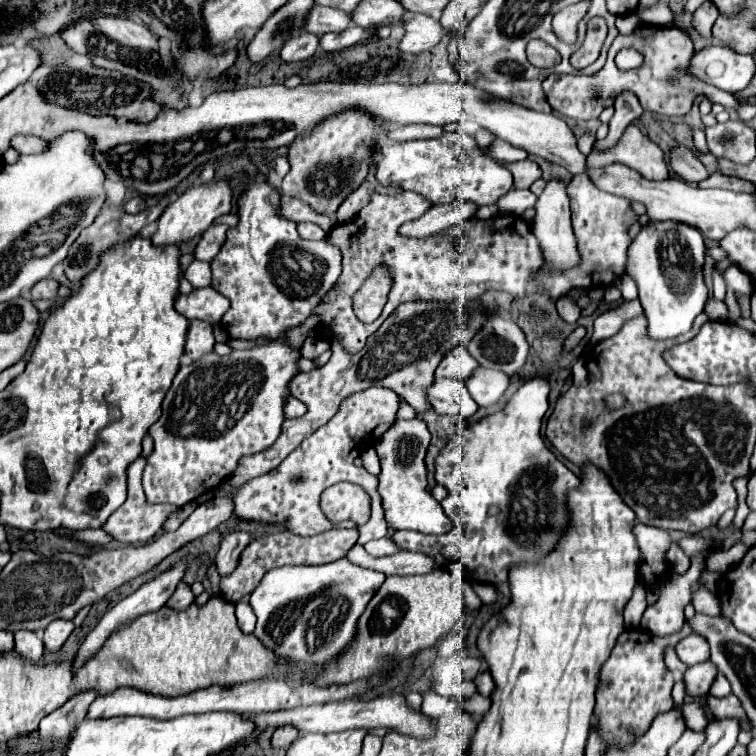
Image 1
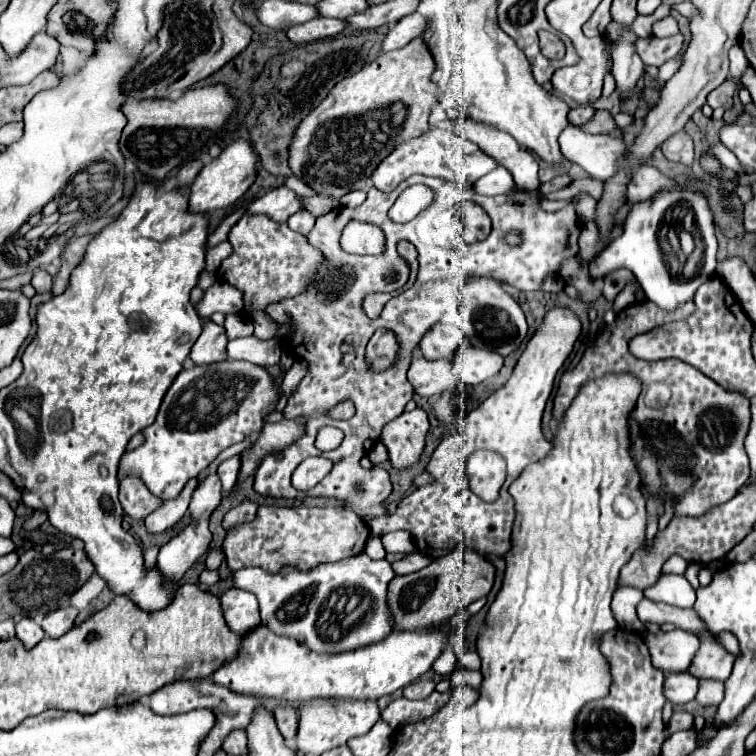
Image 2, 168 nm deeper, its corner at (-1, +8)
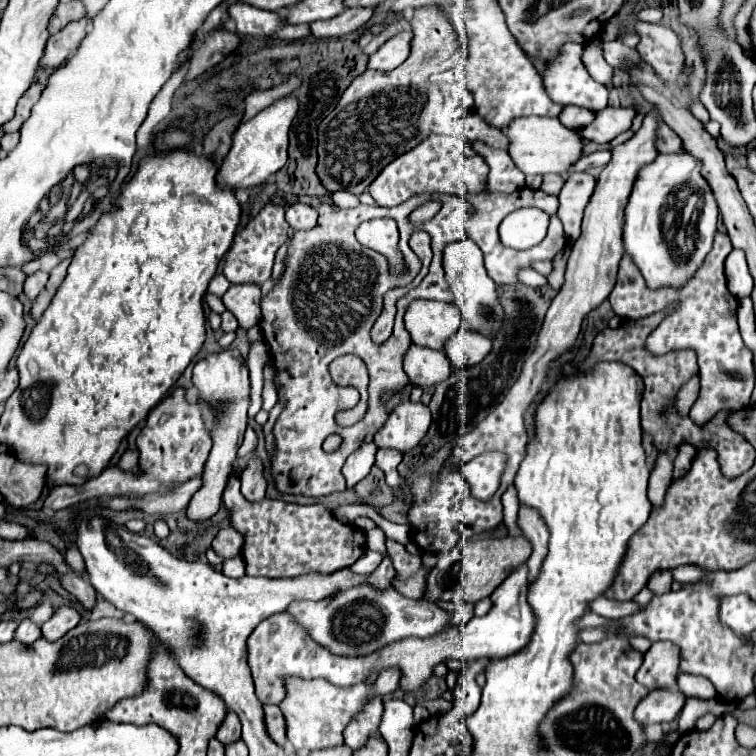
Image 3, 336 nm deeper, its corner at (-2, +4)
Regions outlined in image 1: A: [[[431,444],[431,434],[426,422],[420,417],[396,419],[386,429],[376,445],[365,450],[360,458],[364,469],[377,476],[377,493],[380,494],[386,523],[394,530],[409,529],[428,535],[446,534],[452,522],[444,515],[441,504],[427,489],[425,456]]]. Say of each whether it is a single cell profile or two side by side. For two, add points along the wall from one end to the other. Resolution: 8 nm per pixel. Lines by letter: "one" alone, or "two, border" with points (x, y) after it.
A: two, border (374, 446), (381, 466), (377, 476)

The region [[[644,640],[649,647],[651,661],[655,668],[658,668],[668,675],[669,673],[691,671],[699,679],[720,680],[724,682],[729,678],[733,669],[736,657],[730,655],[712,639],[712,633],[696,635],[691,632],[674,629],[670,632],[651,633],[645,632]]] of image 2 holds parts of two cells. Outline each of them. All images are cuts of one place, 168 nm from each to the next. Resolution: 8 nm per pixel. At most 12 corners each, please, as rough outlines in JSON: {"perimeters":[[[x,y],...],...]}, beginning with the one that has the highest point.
{"perimeters":[[[680,629],[645,632],[653,666],[688,670],[701,647]],[[712,639],[701,647],[688,671],[699,679],[724,682],[736,657]]]}

